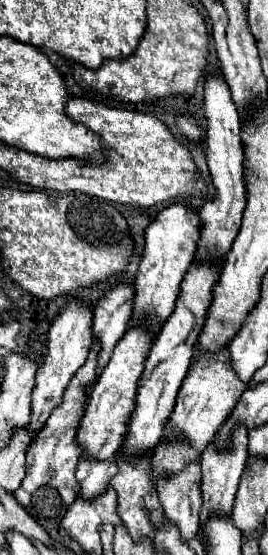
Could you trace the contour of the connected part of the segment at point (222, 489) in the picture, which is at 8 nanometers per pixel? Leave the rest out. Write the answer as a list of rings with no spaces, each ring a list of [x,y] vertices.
[[[237,428],[237,436],[233,436],[233,452],[213,452],[213,442],[205,448],[205,452],[201,454],[201,464],[203,464],[203,482],[201,482],[203,510],[201,510],[201,524],[213,512],[231,514],[233,500],[235,500],[235,494],[237,494],[237,486],[239,486],[239,478],[241,478],[241,474],[245,470],[247,456],[249,456],[249,452],[247,452],[247,432],[245,432],[245,428]]]

